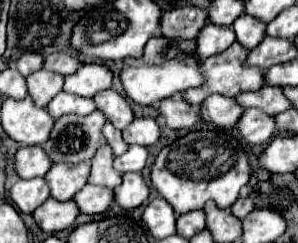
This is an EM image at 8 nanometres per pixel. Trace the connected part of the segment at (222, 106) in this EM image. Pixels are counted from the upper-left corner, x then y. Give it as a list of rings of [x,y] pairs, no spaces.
[[[212,94],[202,102],[202,120],[218,128],[234,128],[242,116],[242,108],[230,96]]]

